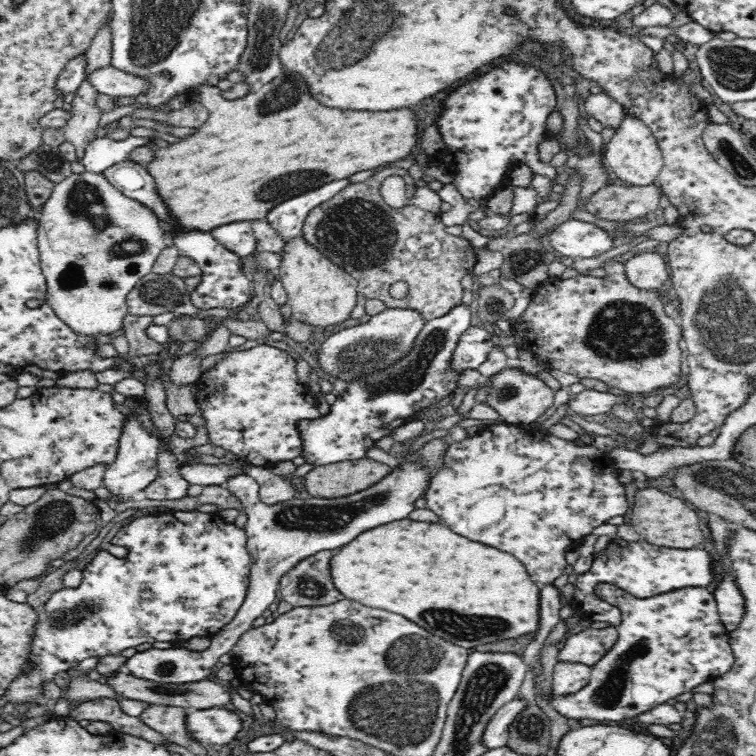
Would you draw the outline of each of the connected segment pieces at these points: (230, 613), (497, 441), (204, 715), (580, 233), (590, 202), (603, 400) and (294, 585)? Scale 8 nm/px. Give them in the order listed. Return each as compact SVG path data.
M198 510L193 511L165 511L163 514L156 514L152 516L141 516L138 520L130 522L128 526L121 528L112 538L111 543L116 548L125 550L123 556L116 556L109 551L100 551L97 556L94 556L86 570L82 572L83 582L79 588L65 588L59 592L53 593L52 597L39 609L39 620L35 627L36 635L31 649L30 662L36 664L37 670L31 675L26 676L23 672L20 676L16 676L16 680L10 684L3 701L12 702L36 702L38 705L47 703L42 697L42 682L44 680L53 679L56 672L61 670L68 671L70 668L76 667L84 659L92 656L104 657L108 655L118 655L126 648L135 648L136 646L144 643L160 642L184 642L194 636L212 636L227 626L234 616L238 614L238 610L245 602L248 588L249 588L249 574L251 565L251 556L247 549L247 536L243 528L239 528L234 523L224 521L218 512L204 513Z
M494 423L489 427L483 427L479 434L468 437L462 442L450 442L448 450L446 450L446 458L444 458L444 466L440 468L436 476L432 478L428 490L425 492L426 506L428 510L432 510L439 518L439 522L448 524L452 528L452 532L468 538L468 540L476 540L480 544L488 544L494 548L500 548L500 552L507 552L516 557L524 564L528 576L532 576L532 582L538 586L538 589L554 585L554 582L564 574L564 568L567 566L566 553L579 546L581 540L587 535L594 532L594 528L598 528L600 524L604 524L608 518L624 515L628 512L628 497L624 494L624 487L620 485L618 476L619 468L616 467L614 461L610 457L610 453L596 448L593 444L579 444L575 440L564 440L558 438L548 430L541 430L534 426L527 427L522 424L512 423Z
M222 707L206 710L188 710L186 714L186 729L189 736L198 744L206 747L208 744L224 745L234 739L242 729L240 718Z
M568 219L554 225L548 232L548 244L562 258L594 258L611 249L613 240L593 223Z
M609 184L588 195L583 209L598 220L625 223L658 211L662 189L656 185Z
M585 389L576 394L570 393L567 408L569 414L586 418L586 416L597 414L603 415L610 411L616 403L626 403L626 400L609 392Z
M319 550L299 560L278 582L278 598L292 607L324 606L344 597L334 589L329 560L334 551Z

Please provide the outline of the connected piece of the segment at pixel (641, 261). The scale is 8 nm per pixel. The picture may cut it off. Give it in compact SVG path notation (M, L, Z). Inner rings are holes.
M656 250L634 254L623 265L626 280L640 290L658 292L668 285L668 266Z

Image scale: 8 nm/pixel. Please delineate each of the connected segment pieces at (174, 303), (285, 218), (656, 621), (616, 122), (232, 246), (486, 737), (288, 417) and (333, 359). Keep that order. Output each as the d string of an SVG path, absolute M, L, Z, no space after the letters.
M150 272L127 294L127 314L152 317L166 312L175 316L194 314L199 312L199 308L192 304L190 296L182 277L171 272Z
M343 179L312 189L275 206L265 218L285 240L300 236L303 234L303 224L308 213L320 203L330 200L342 187L349 184L348 180Z
M600 583L596 584L594 593L602 601L619 609L622 620L616 626L616 644L599 662L591 666L588 684L576 692L558 695L551 690L548 694L547 700L552 710L573 723L582 719L599 723L638 717L678 694L684 694L699 684L713 681L727 673L732 666L735 658L730 647L729 633L718 613L714 594L706 588L680 588L649 598L635 598L612 584Z
M592 92L584 100L584 112L588 117L600 121L605 127L613 127L615 130L626 118L624 107L614 101L606 92L593 94Z
M250 221L224 224L212 230L211 236L230 252L240 258L252 255L258 250L258 245Z
M514 699L508 702L508 704L504 704L502 708L499 708L481 736L481 743L485 745L487 750L505 746L509 735L508 728L512 724L512 720L524 710L523 708L526 705L528 705L526 702Z
M260 345L247 350L224 351L212 366L201 371L193 395L199 405L200 416L204 419L209 442L259 467L267 462L284 462L301 456L298 422L318 418L320 413L314 407L315 394L297 380L296 363L286 351Z
M388 308L375 314L366 323L332 332L323 342L318 358L318 365L332 376L346 382L352 382L360 375L380 370L394 361L401 359L411 348L413 340L424 326L419 312L410 308Z

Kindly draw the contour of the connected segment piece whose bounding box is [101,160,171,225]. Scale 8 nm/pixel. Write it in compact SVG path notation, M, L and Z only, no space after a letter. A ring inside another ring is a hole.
M126 160L110 166L101 174L112 187L124 193L124 196L142 203L162 219L165 225L171 225L171 216L167 214L167 208L155 193L156 183L143 165Z

